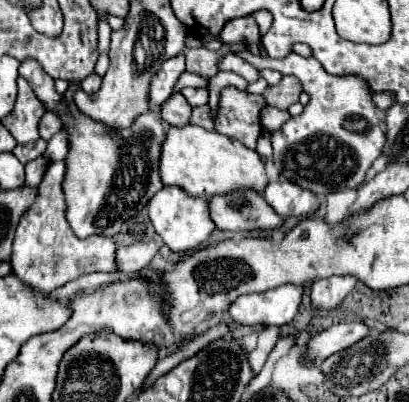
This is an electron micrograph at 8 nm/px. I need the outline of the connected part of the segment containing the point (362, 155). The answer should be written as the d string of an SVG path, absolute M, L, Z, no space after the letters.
M250 51L240 53L248 63L258 69L274 69L278 73L294 75L300 79L300 85L310 95L310 103L296 117L290 117L282 129L270 133L274 147L274 167L280 171L280 177L310 189L316 195L328 195L330 191L356 189L370 165L378 159L386 135L380 119L376 119L376 107L372 103L372 93L358 77L340 77L328 74L313 57L300 57L296 53L286 55L284 59L256 57Z

